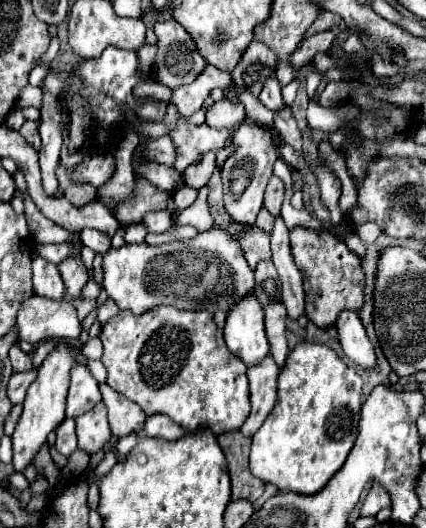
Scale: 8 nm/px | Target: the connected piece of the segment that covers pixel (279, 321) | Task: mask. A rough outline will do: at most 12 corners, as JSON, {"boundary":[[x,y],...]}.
{"boundary":[[264,307],[266,337],[274,361],[282,367],[288,355],[286,309]]}

